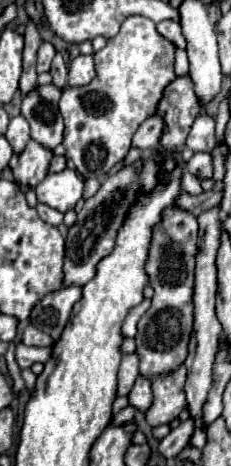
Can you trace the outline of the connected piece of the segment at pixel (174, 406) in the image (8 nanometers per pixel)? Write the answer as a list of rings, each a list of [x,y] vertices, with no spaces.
[[[180,366],[176,372],[166,376],[156,376],[152,380],[154,404],[146,412],[146,422],[150,426],[170,424],[174,418],[180,416],[182,408],[186,406],[184,396],[184,382],[186,382],[186,368]]]

